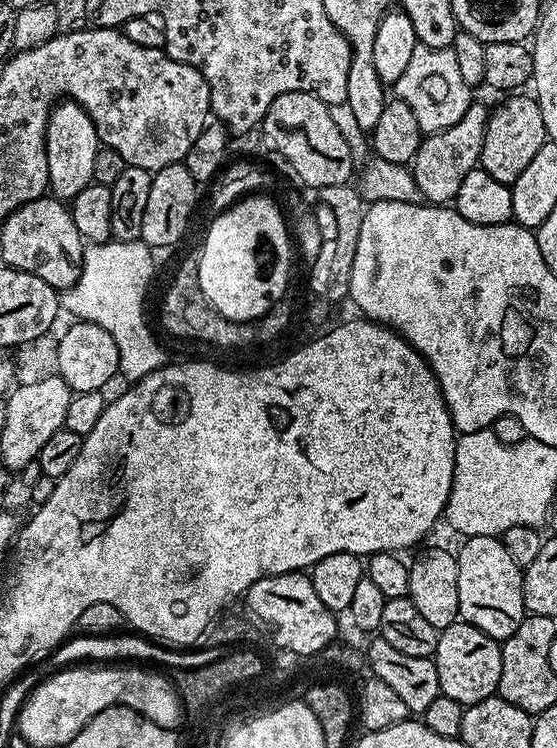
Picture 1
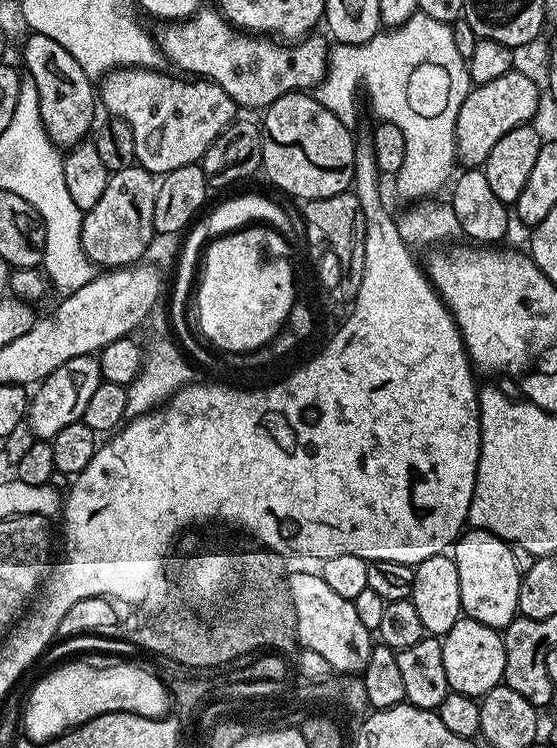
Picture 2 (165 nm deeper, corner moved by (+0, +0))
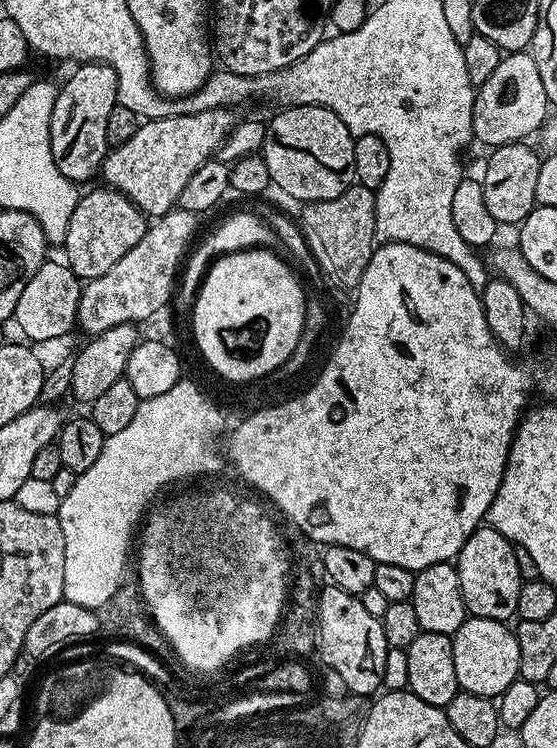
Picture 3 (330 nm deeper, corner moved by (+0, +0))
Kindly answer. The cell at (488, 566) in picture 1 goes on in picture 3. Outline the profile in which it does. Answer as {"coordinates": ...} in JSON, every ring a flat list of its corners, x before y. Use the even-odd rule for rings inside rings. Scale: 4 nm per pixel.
{"coordinates":[[487,526,477,528,456,556,458,582,462,586,462,598,468,616,481,616,491,620,511,621,516,616,520,593,520,571,516,548,498,530]]}

